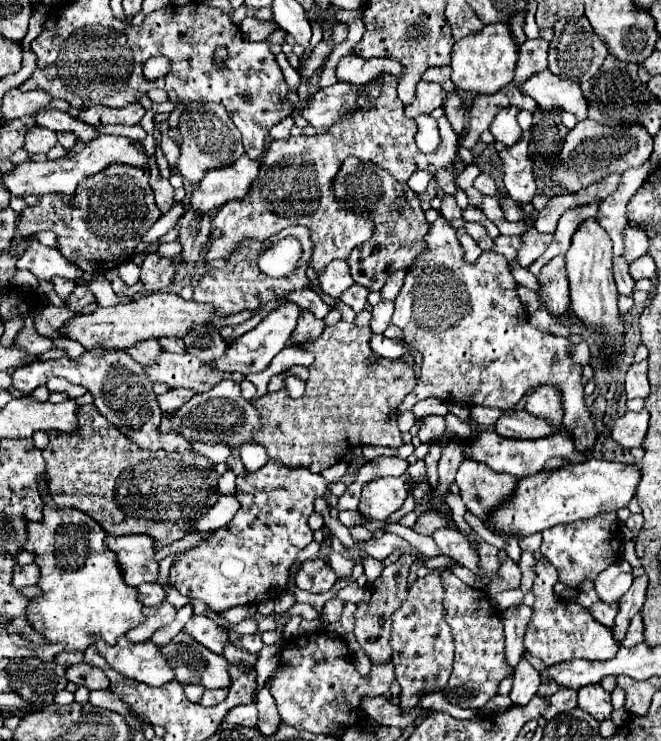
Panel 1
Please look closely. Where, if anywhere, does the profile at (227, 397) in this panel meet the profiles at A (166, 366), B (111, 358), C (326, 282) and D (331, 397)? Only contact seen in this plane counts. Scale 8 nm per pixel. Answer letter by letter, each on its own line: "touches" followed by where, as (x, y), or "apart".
A: touches (211, 389)
B: touches (171, 433)
C: apart
D: touches (260, 421)

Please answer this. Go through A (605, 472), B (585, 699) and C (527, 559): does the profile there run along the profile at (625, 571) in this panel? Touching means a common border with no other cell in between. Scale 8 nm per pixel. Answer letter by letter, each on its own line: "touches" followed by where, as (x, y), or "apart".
A: apart
B: apart
C: apart

